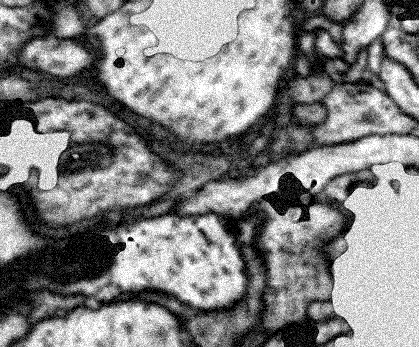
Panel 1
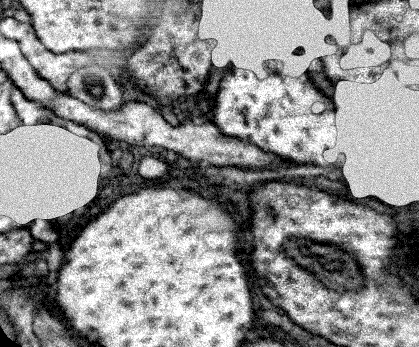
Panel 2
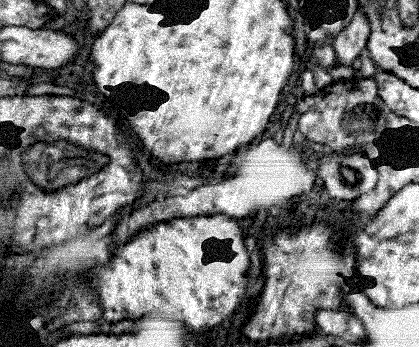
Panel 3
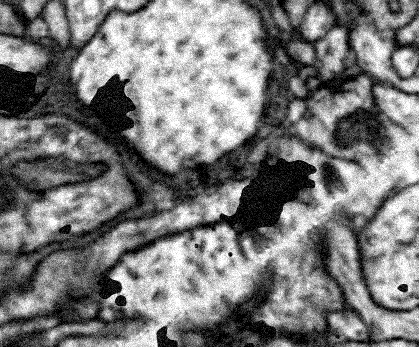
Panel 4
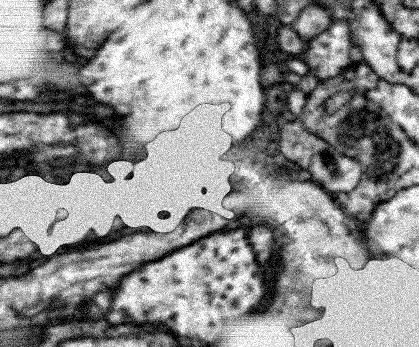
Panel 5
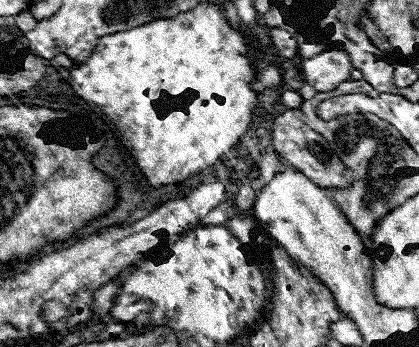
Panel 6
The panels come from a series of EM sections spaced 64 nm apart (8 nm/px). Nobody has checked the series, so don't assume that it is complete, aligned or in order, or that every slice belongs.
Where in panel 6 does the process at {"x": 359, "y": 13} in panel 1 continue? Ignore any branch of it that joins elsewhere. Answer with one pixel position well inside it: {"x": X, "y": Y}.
{"x": 327, "y": 70}

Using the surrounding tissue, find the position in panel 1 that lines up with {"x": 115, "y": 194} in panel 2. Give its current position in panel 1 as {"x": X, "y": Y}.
{"x": 277, "y": 106}

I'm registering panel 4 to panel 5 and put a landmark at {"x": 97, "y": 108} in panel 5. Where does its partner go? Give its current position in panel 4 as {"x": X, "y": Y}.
{"x": 78, "y": 114}

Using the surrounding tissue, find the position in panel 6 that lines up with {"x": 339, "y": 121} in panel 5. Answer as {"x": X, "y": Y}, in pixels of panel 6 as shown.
{"x": 337, "y": 122}

